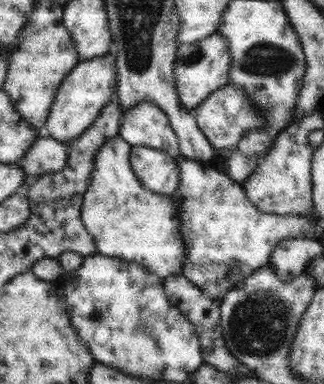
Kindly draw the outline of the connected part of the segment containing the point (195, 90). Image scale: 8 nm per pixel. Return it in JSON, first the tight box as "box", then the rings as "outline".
{"box":[174,32,231,112],"outline":[[[218,32],[192,44],[178,43],[174,74],[181,105],[192,112],[209,94],[228,83],[231,60],[228,43]]]}

